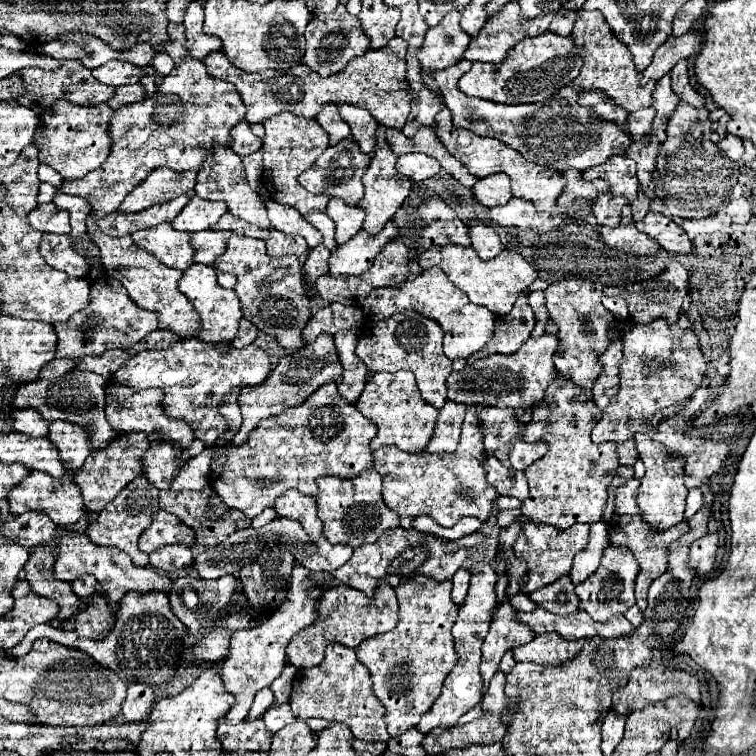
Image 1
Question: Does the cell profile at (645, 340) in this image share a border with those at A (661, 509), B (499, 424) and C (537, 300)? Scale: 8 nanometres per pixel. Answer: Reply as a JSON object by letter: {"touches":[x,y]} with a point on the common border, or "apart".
{"A":{"touches":[638,434]},"B":"apart","C":"apart"}

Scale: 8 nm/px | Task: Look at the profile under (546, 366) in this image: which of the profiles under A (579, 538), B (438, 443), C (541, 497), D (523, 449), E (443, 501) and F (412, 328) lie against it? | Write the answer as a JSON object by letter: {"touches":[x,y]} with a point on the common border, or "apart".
{"A":"apart","B":{"touches":[456,402]},"C":{"touches":[544,391]},"D":"apart","E":{"touches":[478,403]},"F":{"touches":[446,385]}}

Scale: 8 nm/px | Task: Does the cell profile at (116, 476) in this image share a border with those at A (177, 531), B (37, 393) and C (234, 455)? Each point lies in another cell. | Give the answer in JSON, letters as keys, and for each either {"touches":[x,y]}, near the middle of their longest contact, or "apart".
{"A":"apart","B":{"touches":[106,446]},"C":"apart"}

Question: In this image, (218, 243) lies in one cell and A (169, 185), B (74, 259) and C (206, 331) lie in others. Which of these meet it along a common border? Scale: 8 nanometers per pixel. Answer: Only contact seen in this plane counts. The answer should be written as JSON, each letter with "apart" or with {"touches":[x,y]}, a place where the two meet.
{"A":"apart","B":"apart","C":{"touches":[203,263]}}

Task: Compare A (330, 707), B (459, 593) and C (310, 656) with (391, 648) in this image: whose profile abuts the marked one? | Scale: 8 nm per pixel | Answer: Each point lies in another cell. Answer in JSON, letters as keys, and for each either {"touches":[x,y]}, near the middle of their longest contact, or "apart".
{"A":{"touches":[373,691]},"B":{"touches":[451,596]},"C":{"touches":[388,631]}}

